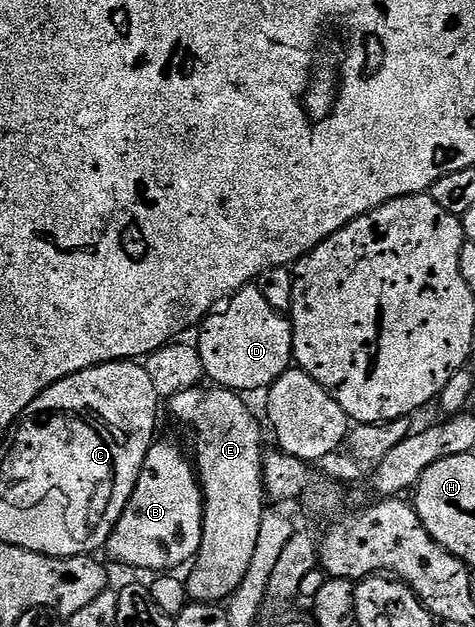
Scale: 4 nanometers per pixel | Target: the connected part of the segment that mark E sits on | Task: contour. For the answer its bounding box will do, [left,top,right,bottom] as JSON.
[168,387,267,603]

